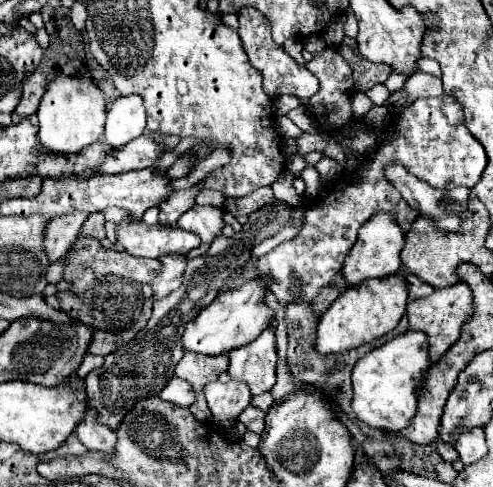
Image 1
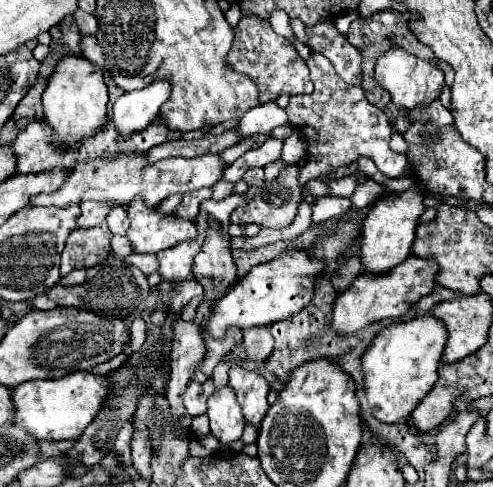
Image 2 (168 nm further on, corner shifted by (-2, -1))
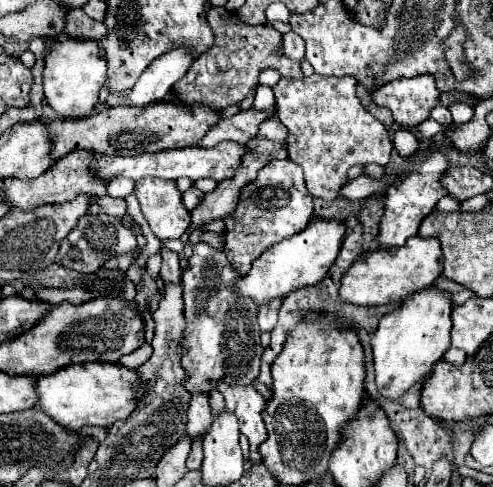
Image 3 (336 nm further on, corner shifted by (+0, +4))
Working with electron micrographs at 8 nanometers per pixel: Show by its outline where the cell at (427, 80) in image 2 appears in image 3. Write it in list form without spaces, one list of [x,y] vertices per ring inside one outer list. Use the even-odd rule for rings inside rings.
[[[430,74],[392,80],[392,82],[384,84],[384,86],[380,86],[372,94],[372,98],[374,98],[376,104],[388,106],[392,110],[392,114],[394,114],[394,120],[398,124],[406,124],[406,126],[416,126],[416,124],[424,122],[430,116],[430,110],[434,106],[438,106],[438,96],[440,96],[440,90],[436,88],[436,78],[430,76]]]

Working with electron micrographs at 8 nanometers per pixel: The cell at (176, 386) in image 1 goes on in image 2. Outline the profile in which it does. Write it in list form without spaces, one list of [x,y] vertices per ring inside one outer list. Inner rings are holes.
[[[208,379],[204,383],[198,383],[198,381],[192,381],[186,389],[186,393],[182,395],[182,401],[184,401],[184,407],[186,407],[186,413],[190,417],[198,417],[198,415],[204,415],[206,413],[206,401],[208,397],[214,393],[216,389],[213,380]]]

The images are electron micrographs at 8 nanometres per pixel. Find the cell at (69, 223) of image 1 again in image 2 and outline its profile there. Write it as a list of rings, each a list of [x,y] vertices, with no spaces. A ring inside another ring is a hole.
[[[82,201],[82,215],[76,221],[76,227],[96,227],[116,205],[100,205],[100,201]]]

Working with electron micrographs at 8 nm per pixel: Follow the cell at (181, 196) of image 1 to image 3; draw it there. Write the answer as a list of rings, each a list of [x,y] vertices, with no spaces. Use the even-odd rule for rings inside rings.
[[[190,186],[190,188],[182,194],[182,200],[184,200],[186,210],[194,210],[194,208],[202,202],[202,192],[200,192],[196,186]]]

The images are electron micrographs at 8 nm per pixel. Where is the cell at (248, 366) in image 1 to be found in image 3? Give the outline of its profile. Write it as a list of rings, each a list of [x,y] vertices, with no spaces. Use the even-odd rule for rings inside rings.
[[[220,382],[218,390],[222,392],[226,406],[230,406],[230,410],[236,412],[236,416],[240,420],[240,432],[246,434],[250,440],[250,460],[260,462],[258,444],[262,444],[262,440],[266,440],[266,428],[264,428],[264,420],[262,420],[266,400],[260,396],[260,392],[254,388],[254,384],[242,386],[242,384]]]

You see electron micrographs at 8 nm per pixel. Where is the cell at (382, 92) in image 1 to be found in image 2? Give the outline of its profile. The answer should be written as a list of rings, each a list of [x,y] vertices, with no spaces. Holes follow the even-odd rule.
[[[312,53],[306,63],[310,69],[314,91],[310,95],[290,97],[290,103],[286,107],[288,123],[294,125],[308,141],[308,157],[300,165],[300,183],[306,185],[312,179],[328,175],[344,165],[356,163],[360,157],[372,159],[388,179],[396,179],[404,169],[406,155],[394,153],[388,145],[392,127],[386,113],[368,103],[360,87],[344,83],[336,75],[332,63],[320,53]]]

